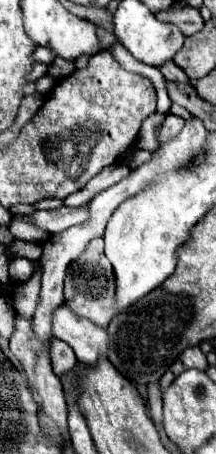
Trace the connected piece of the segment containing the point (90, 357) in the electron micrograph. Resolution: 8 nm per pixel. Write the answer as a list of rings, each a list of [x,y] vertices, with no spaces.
[[[65,304],[53,314],[53,336],[67,342],[83,366],[93,366],[101,358],[107,358],[107,330],[91,324],[87,318],[79,318]]]

